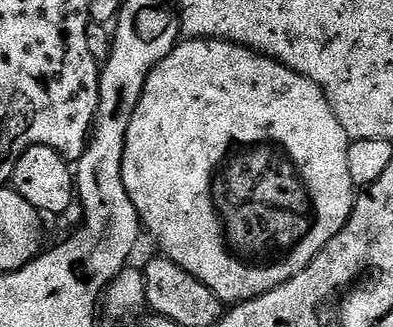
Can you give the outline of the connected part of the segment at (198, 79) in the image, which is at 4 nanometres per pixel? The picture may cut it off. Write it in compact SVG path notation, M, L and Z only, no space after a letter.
M186 38L174 45L168 58L161 60L146 80L124 142L122 177L138 211L138 219L145 231L147 228L154 235L155 242L162 247L159 248L161 255L176 262L176 266L188 270L188 274L204 282L208 290L215 292L227 305L233 306L262 296L276 286L287 284L314 261L316 254L324 250L328 241L340 234L352 214L356 199L352 174L348 174L348 150L351 143L344 126L340 126L340 118L336 118L332 106L328 106L328 98L324 98L320 86L308 78L296 74L272 58L259 56L243 44L233 44L227 40Z

